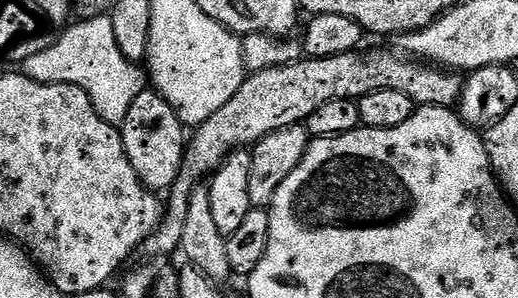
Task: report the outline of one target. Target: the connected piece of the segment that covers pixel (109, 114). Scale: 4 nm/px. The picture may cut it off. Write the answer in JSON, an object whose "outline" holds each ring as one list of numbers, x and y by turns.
{"outline":[[88,17,87,22,68,25,63,34,45,52,29,56,21,63,22,73,34,82,64,82,81,88,93,100,93,108,110,126,122,127,133,100,145,89,145,74,127,59,117,46,110,17]]}

